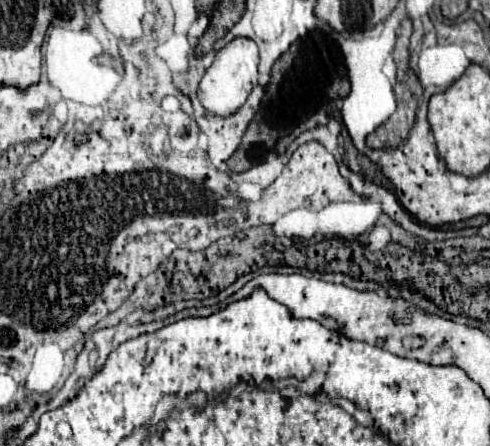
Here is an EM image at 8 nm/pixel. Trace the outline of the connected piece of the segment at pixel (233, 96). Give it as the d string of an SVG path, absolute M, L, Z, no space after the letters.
M234 38L220 52L216 52L214 62L206 70L198 88L198 100L202 102L208 114L230 116L248 100L258 78L258 60L258 46L250 38Z

